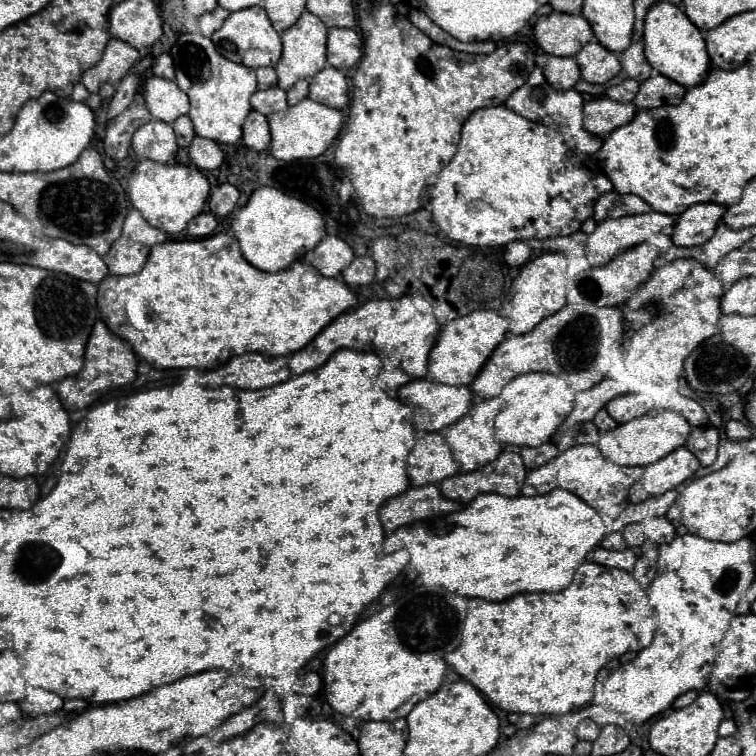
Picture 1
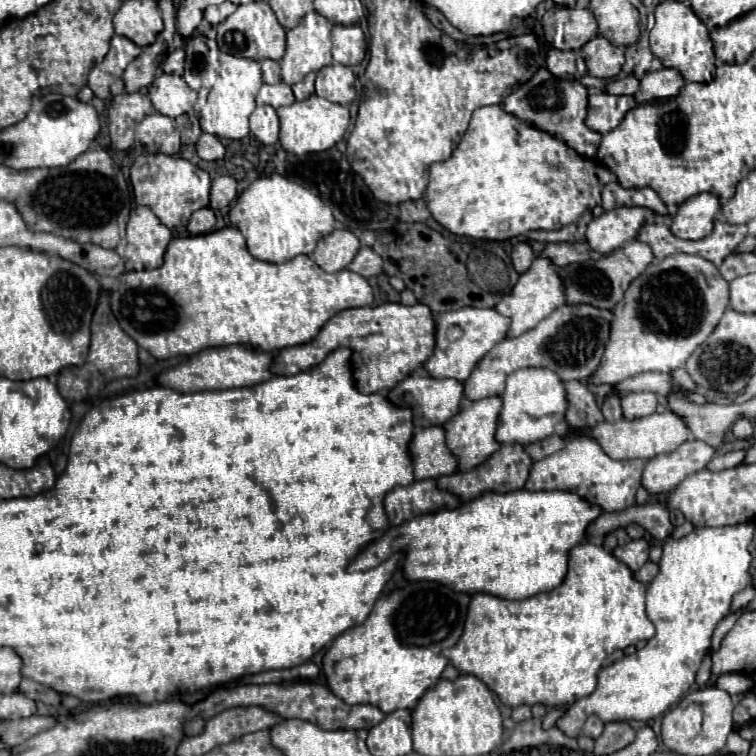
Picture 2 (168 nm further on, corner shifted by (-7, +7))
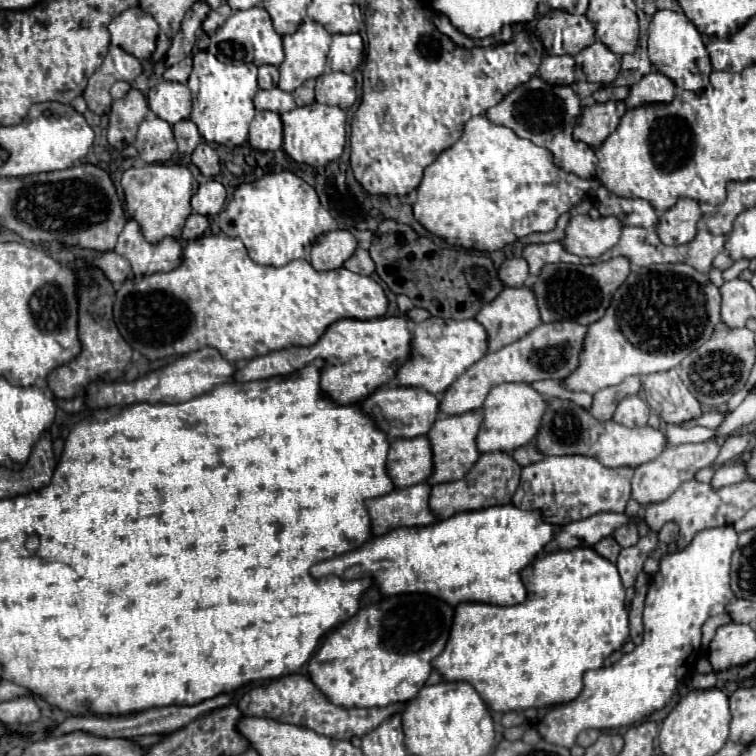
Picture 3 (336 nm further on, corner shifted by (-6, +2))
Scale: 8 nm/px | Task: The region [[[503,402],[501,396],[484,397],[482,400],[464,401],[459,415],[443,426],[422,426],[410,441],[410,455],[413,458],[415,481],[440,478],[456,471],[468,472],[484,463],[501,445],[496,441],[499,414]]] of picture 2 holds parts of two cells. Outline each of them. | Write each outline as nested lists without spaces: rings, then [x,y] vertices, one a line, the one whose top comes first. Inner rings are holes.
[[[501,396],[484,397],[482,400],[464,401],[459,415],[443,424],[446,432],[446,445],[458,458],[458,471],[468,472],[484,463],[501,445],[496,441],[499,414],[503,402]]]
[[[422,426],[410,441],[410,455],[413,458],[415,481],[440,478],[458,471],[458,458],[446,445],[443,426]]]

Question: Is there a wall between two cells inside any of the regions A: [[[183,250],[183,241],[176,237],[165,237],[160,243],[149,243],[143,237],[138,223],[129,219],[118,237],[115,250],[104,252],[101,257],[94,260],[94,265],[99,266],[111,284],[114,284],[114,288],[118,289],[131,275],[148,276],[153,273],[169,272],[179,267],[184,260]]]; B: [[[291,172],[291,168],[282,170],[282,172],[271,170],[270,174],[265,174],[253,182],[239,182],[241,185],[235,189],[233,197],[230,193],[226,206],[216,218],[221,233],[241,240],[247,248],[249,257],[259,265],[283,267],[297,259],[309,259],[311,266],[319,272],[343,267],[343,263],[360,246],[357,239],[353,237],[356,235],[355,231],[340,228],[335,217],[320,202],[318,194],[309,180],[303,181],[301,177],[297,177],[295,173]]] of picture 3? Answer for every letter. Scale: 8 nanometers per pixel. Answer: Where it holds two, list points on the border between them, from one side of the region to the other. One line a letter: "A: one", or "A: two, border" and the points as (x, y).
A: two, border (113, 250), (128, 260), (132, 274)
B: two, border (338, 228), (322, 233), (313, 242), (309, 258)

